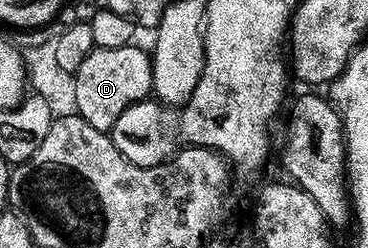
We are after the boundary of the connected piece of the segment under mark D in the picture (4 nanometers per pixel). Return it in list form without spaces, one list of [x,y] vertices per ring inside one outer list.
[[[138,43],[111,49],[96,47],[88,55],[88,59],[80,63],[80,67],[73,75],[79,108],[77,116],[92,123],[92,127],[103,131],[110,130],[116,119],[120,119],[120,115],[130,105],[147,100],[154,88],[154,66],[151,54],[147,50],[145,53]]]

